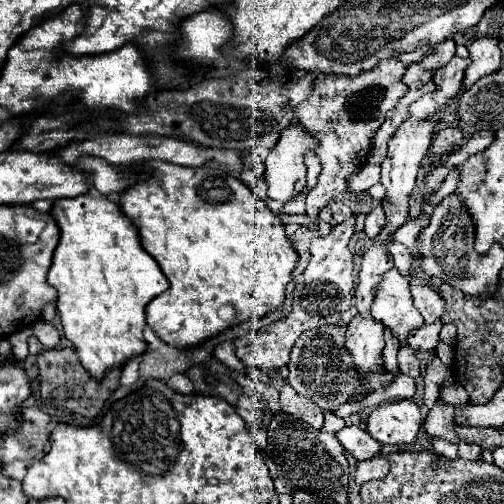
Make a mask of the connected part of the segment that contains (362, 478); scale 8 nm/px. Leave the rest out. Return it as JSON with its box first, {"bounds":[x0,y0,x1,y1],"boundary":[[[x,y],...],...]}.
{"bounds":[356,456,388,484],"boundary":[[[384,456],[376,458],[376,460],[366,460],[366,462],[358,462],[356,468],[356,482],[364,484],[368,480],[378,480],[384,478],[388,474],[388,460]]]}

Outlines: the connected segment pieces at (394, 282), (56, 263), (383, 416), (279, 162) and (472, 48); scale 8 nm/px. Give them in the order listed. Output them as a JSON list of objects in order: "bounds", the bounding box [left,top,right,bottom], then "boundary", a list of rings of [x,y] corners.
[{"bounds":[372,268,424,346],"boundary":[[[396,268],[382,276],[382,284],[378,286],[372,304],[372,318],[388,328],[400,340],[400,346],[406,346],[408,334],[424,324],[420,312],[416,312],[412,304],[408,280]]]},{"bounds":[48,188,168,380],"boundary":[[[90,188],[84,196],[56,200],[52,216],[56,218],[62,236],[48,270],[48,282],[58,288],[58,314],[62,320],[62,330],[74,344],[82,366],[96,380],[102,380],[108,370],[122,368],[126,362],[146,352],[148,344],[142,334],[146,326],[146,306],[158,294],[168,290],[168,280],[162,276],[156,260],[144,252],[134,224],[112,200],[108,200],[108,196],[96,192],[96,188]]]},{"bounds":[368,398,422,444],"boundary":[[[412,398],[380,404],[368,416],[368,432],[380,444],[410,444],[418,436],[420,426],[422,414]]]},{"bounds":[266,124,316,204],"boundary":[[[298,124],[284,130],[276,148],[266,156],[266,184],[268,196],[286,204],[294,196],[308,190],[306,186],[306,166],[304,154],[306,150],[314,150],[316,140],[308,136]]]},{"bounds":[460,32,502,94],"boundary":[[[468,32],[470,36],[470,46],[468,46],[468,52],[470,52],[470,66],[466,68],[466,76],[464,76],[464,88],[460,90],[460,94],[464,90],[468,90],[480,76],[486,76],[486,74],[492,74],[500,68],[500,58],[502,58],[502,52],[498,48],[498,40],[494,36],[482,36],[482,34],[476,34],[476,32]]]}]

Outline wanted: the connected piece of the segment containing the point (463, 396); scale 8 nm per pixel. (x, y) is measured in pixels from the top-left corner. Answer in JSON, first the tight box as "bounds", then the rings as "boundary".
{"bounds":[442,384,468,406],"boundary":[[[452,384],[442,390],[442,400],[452,406],[462,406],[468,402],[468,394],[464,392],[464,388],[460,388],[460,384]]]}

